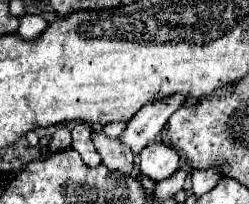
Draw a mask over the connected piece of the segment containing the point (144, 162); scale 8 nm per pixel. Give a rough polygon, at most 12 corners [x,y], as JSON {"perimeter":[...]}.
{"perimeter":[[163,143],[147,145],[141,155],[141,173],[153,181],[173,175],[179,155]]}

